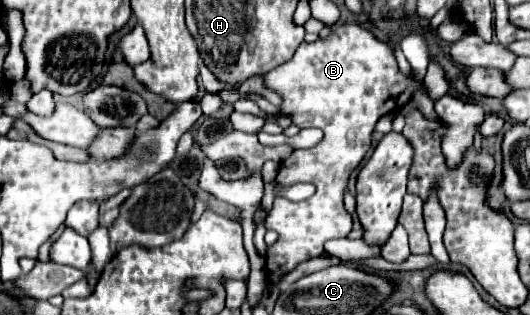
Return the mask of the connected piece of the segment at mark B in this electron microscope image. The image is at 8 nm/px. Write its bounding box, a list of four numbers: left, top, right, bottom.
[264,25,418,283]

